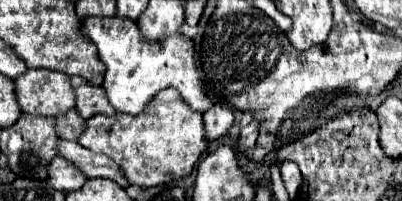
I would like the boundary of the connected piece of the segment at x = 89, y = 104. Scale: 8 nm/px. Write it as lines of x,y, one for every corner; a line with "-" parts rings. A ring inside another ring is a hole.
83,82
81,86
75,88
75,96
77,96
77,112
87,120
93,114
115,114
117,110
109,104
107,94
101,86
93,86
91,82

